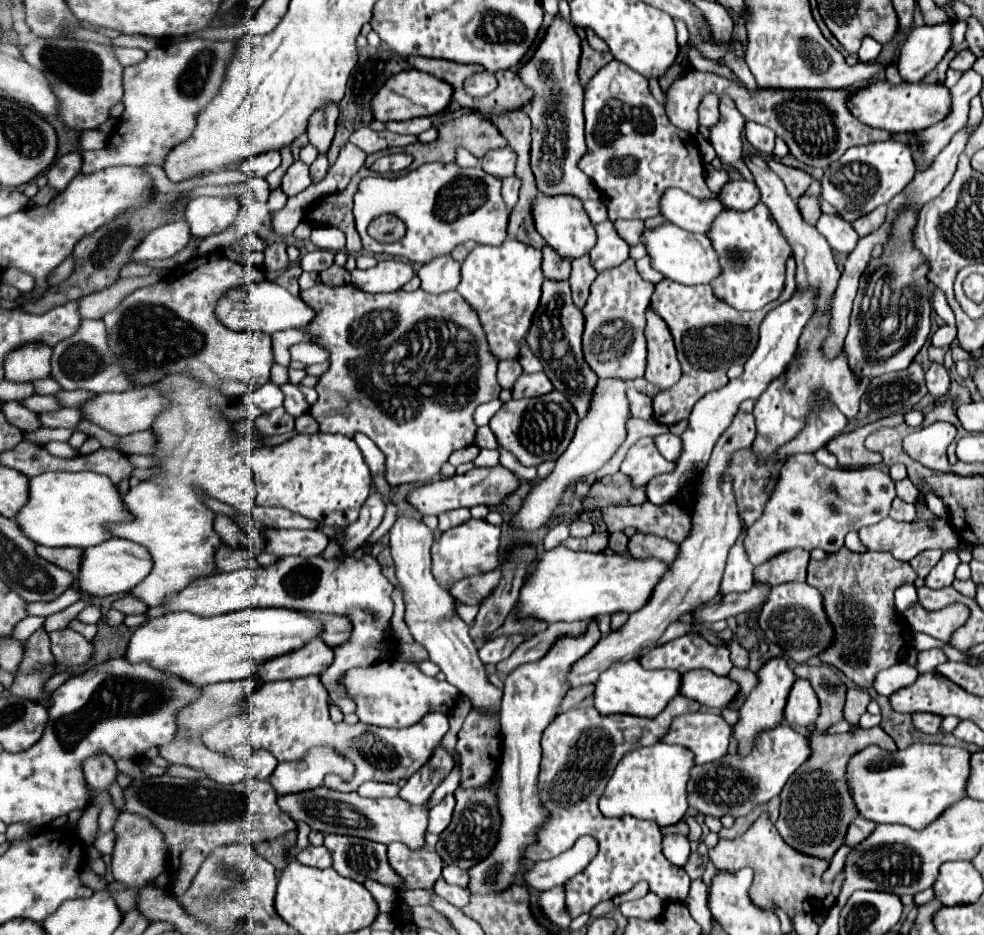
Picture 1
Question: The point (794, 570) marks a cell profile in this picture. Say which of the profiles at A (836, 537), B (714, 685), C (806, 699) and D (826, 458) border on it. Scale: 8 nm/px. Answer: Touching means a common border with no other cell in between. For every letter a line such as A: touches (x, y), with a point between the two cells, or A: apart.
A: touches (782, 552)
B: apart
C: apart
D: apart

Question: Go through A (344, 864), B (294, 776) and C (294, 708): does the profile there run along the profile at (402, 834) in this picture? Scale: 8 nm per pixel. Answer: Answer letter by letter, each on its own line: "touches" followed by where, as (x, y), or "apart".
A: touches (357, 836)
B: touches (300, 792)
C: touches (338, 790)

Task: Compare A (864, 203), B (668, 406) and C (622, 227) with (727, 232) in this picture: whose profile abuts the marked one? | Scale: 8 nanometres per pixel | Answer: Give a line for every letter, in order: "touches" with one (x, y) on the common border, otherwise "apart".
A: apart
B: touches (732, 306)
C: apart

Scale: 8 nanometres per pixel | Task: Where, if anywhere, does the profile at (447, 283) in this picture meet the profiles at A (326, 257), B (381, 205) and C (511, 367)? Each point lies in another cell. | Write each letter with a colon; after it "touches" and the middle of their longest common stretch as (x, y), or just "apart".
A: apart
B: touches (433, 257)
C: apart

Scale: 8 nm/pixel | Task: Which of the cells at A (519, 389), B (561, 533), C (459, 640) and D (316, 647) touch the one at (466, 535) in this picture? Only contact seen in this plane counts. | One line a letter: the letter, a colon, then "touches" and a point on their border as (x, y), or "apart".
A: apart
B: apart
C: touches (431, 569)
D: apart

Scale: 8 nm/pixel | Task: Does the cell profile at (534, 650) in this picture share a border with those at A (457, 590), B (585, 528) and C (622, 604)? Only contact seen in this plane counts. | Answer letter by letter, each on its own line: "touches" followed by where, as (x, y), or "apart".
A: apart
B: apart
C: touches (568, 621)

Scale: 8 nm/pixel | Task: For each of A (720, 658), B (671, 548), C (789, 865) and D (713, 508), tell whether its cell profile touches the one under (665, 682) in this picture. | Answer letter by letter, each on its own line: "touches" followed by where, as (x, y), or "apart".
A: touches (657, 669)
B: apart
C: apart
D: touches (609, 666)

